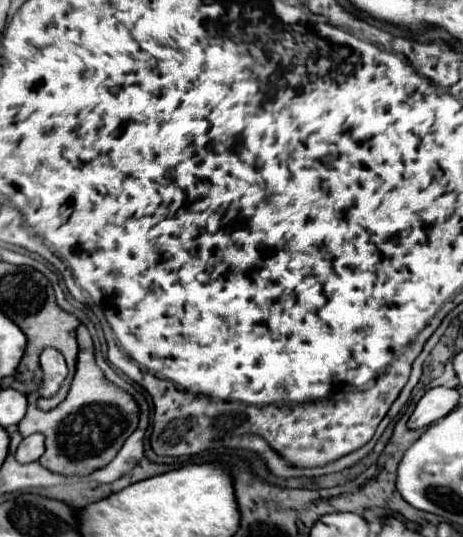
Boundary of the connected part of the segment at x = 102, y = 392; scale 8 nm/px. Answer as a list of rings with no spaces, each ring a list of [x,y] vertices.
[[[86,325],[76,331],[78,339],[78,365],[68,397],[50,411],[40,411],[36,407],[34,393],[28,395],[28,411],[18,423],[20,435],[28,437],[32,433],[42,433],[46,437],[46,453],[40,457],[40,465],[52,473],[60,475],[90,475],[96,469],[108,465],[116,453],[122,449],[124,441],[138,425],[140,409],[136,401],[112,385],[94,359],[94,345]]]

